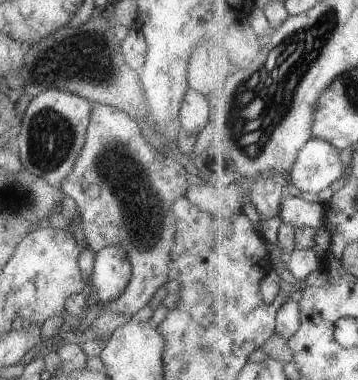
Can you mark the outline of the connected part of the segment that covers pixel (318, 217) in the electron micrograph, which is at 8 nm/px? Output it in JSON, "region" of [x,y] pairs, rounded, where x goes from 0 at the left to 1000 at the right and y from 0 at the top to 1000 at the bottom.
{"region":[[[802,516],[788,537],[785,574],[791,589],[821,597],[855,600],[880,597],[894,603],[911,587],[911,539],[849,526],[841,518]]]}

